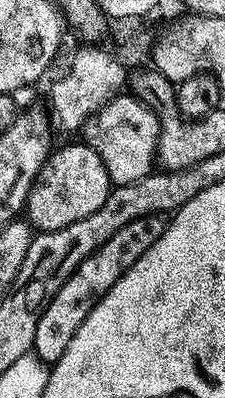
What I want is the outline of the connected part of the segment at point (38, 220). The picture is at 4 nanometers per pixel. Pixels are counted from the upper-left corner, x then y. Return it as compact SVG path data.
M86 142L67 144L55 151L40 168L31 193L27 196L26 215L39 232L61 230L65 226L73 226L73 222L81 222L81 218L89 218L105 202L113 185L101 158Z

